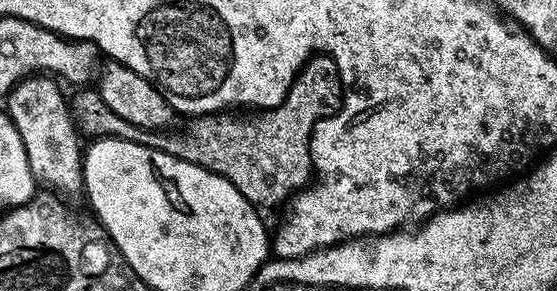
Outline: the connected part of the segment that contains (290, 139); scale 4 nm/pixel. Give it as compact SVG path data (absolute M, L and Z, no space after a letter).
M314 54L306 60L278 108L253 110L248 113L250 116L233 116L237 114L225 110L194 116L182 132L145 131L119 118L92 87L82 87L78 92L81 93L77 97L72 97L71 111L78 129L86 137L115 136L203 166L227 178L227 182L247 198L258 214L284 209L314 179L311 134L324 116L334 116L341 109L341 102L345 99L339 66L324 54Z

